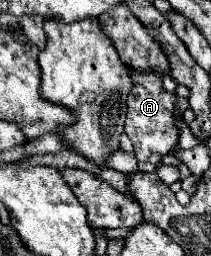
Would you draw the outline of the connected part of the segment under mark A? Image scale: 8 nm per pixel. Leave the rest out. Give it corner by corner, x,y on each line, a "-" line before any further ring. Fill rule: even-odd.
130,66
128,68
128,74
132,78
132,90
130,90
130,96
126,100
126,106
128,106
128,112
126,112
126,136
132,140
134,144
134,156
138,162
148,162
152,154
158,154
158,156
164,156
172,150
172,146
178,142
178,124
174,124
174,100
178,100
176,94
170,94
162,88
162,76
154,76
154,72
146,72
146,76
138,76
138,72
130,72

